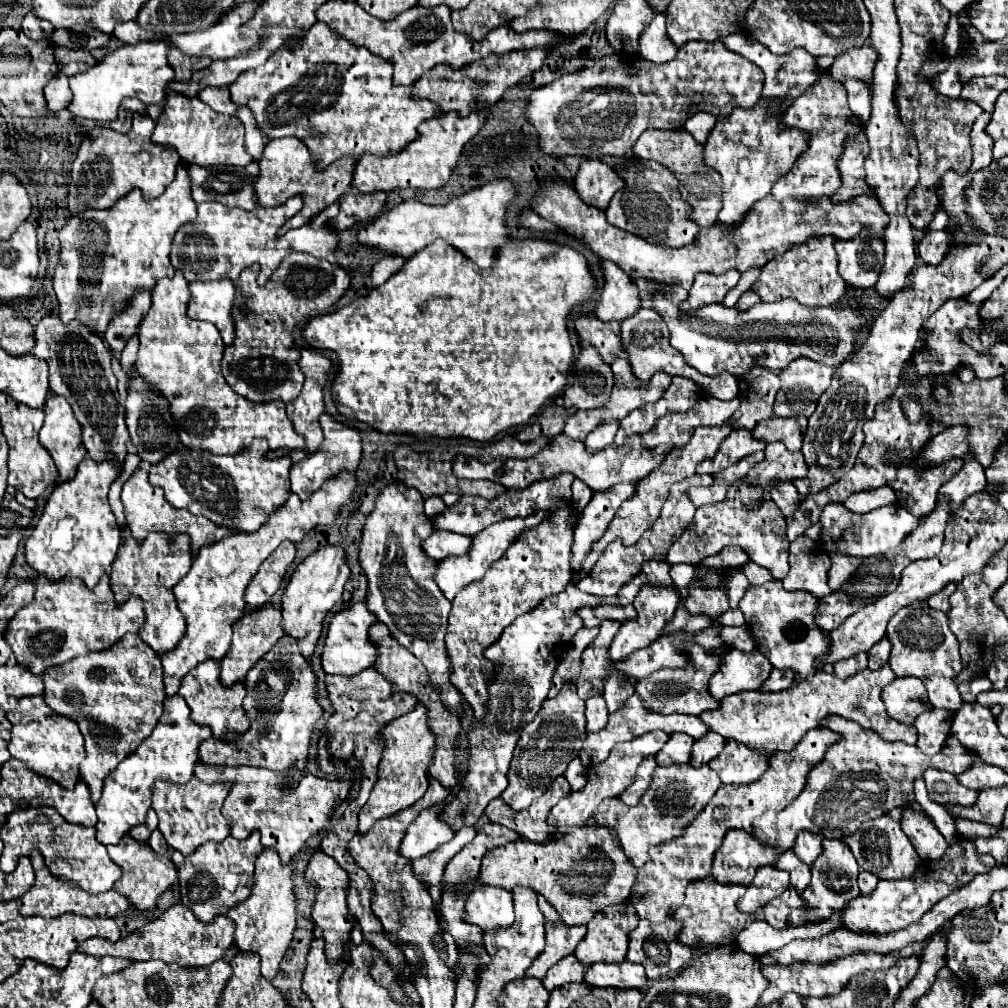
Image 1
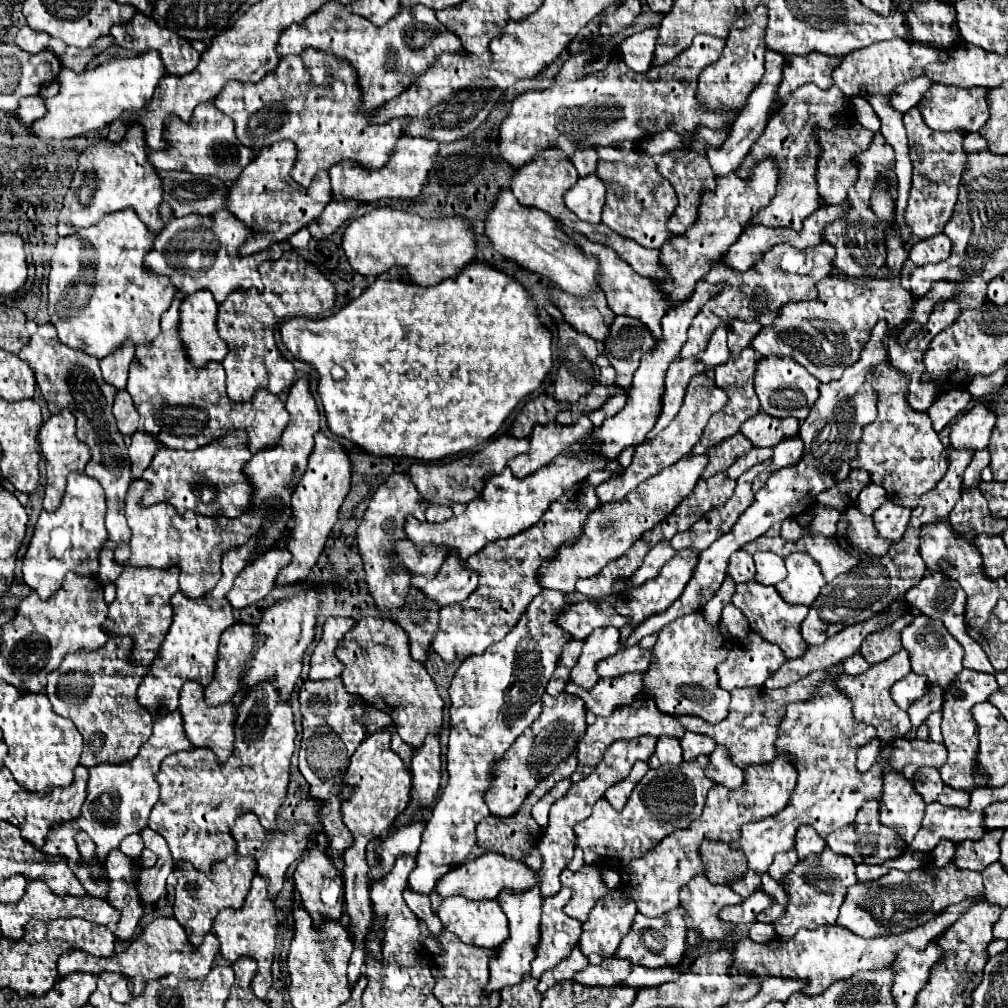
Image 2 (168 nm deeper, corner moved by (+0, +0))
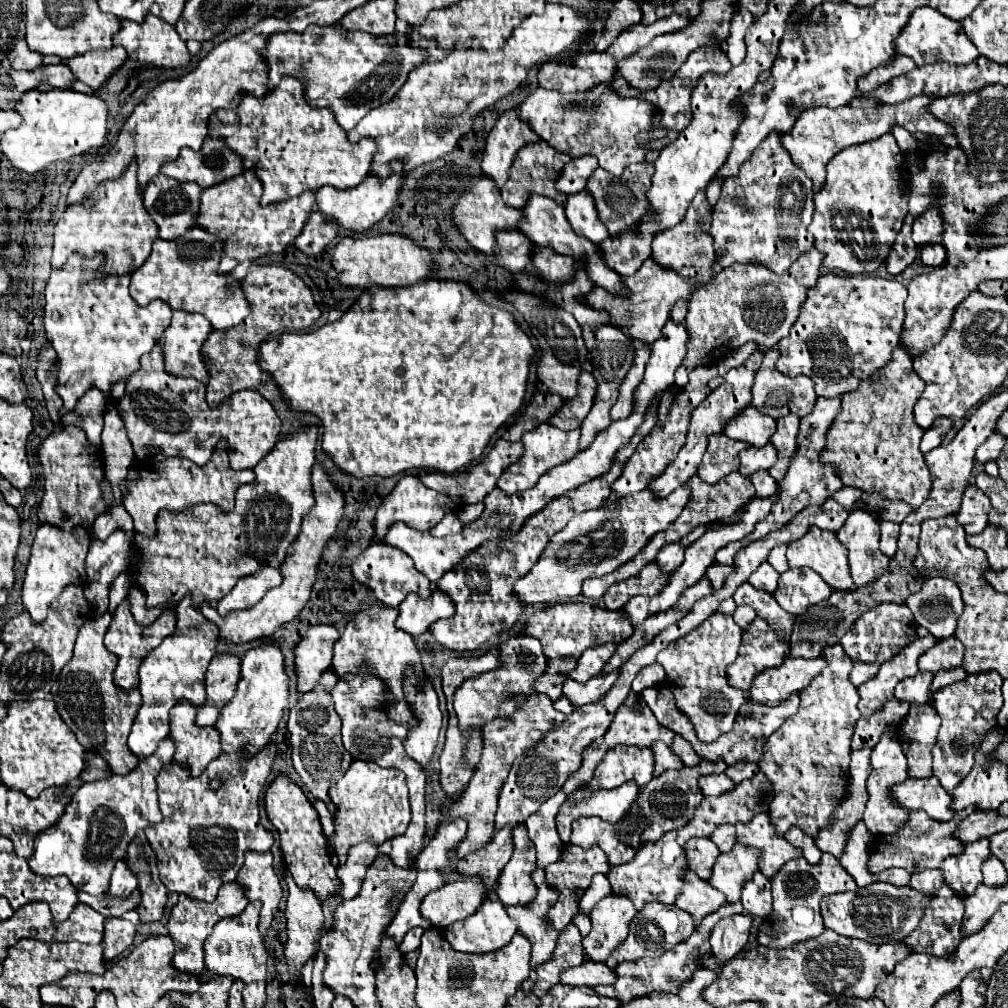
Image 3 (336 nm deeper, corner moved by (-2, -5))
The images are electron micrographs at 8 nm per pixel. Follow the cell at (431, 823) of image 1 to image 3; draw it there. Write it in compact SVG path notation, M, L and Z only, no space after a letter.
M368 842L354 844L348 850L346 864L336 868L338 878L340 878L340 894L338 894L340 898L344 898L344 900L356 898L356 894L360 892L360 886L362 886L362 878L364 878L368 866L372 864L372 860L376 858L376 854L378 854L378 846L368 844Z

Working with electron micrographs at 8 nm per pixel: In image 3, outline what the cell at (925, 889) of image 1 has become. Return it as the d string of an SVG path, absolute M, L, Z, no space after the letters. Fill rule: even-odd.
M874 882L866 888L858 888L856 892L844 892L844 894L832 894L830 898L824 898L824 902L820 902L820 914L824 914L824 926L834 930L836 934L848 936L848 938L860 938L866 942L902 942L920 922L922 914L924 914L924 906L928 904L928 894L920 894L916 890L912 890L910 886L898 888L892 884L884 884L884 882ZM892 900L900 906L904 906L902 914L892 914L892 912L884 912L884 906L888 906L886 902Z

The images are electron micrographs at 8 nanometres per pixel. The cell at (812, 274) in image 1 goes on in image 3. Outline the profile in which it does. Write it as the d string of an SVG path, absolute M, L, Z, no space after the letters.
M800 258L796 266L790 266L790 270L782 276L766 270L764 266L748 264L732 264L730 268L720 270L710 284L694 294L688 306L684 324L690 340L682 366L686 370L694 370L700 364L712 364L746 342L756 342L766 348L778 344L784 336L788 336L800 314L804 290L816 284L818 272L808 268L808 260Z

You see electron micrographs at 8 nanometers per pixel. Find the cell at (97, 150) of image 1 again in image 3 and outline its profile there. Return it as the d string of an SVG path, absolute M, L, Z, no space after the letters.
M132 162L118 180L100 184L92 196L66 208L54 232L52 268L60 268L74 252L82 258L104 254L104 264L100 266L102 274L132 274L150 256L156 238L158 226L144 208L136 180L136 162Z

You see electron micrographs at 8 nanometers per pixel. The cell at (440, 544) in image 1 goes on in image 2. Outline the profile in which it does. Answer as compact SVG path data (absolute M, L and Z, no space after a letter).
M406 539L394 545L394 553L402 557L400 565L410 569L414 575L426 575L428 579L438 573L446 557L446 549L414 549L414 545L410 545Z

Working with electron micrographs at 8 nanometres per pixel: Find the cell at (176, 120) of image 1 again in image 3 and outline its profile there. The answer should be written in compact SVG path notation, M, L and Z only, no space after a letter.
M210 138L202 150L184 147L178 160L164 164L160 172L178 182L196 182L200 188L208 188L242 174L242 162L222 140Z

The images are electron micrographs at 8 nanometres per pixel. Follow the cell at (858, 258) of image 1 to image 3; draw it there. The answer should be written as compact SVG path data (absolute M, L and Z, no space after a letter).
M884 134L872 142L848 146L828 162L826 172L828 174L822 190L814 194L816 210L810 224L810 230L816 238L816 248L824 252L822 266L838 268L858 276L874 274L884 264L884 258L888 256L888 250L904 222L904 214L908 214L908 168L904 154L900 156L896 138L892 134Z

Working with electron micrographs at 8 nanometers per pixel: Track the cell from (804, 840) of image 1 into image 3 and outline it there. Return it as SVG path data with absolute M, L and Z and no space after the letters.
M792 828L792 830L788 830L788 834L784 834L784 838L786 838L792 846L796 846L798 850L802 850L802 856L808 860L808 864L816 864L816 862L820 860L822 852L816 850L816 844L814 844L814 838L812 838L812 836L804 834L802 830Z

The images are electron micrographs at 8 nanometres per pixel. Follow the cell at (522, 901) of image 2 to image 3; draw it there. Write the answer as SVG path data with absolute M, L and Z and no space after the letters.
M524 824L512 828L512 842L514 852L508 866L504 866L500 884L496 886L496 896L504 904L524 906L536 898L536 886L530 878L532 870L536 870L536 850Z

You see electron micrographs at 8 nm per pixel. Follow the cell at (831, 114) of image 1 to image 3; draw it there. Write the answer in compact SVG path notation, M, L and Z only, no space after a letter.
M772 132L750 156L744 166L740 166L740 174L736 178L728 178L722 186L720 202L716 204L712 212L712 226L710 236L714 238L714 250L720 254L720 266L728 268L734 262L750 264L758 262L760 266L766 266L774 274L784 274L790 264L804 252L808 252L814 246L814 238L808 234L808 224L812 222L812 182L808 176L792 164L790 154L780 144L780 134Z

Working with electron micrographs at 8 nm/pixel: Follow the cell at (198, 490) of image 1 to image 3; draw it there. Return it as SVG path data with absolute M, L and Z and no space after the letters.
M166 458L162 462L150 462L138 466L136 482L128 482L128 492L124 496L124 508L134 520L134 530L146 538L152 538L156 532L156 514L160 510L180 510L204 502L212 502L224 510L234 508L234 494L238 486L255 481L251 469L234 472L230 468L216 468L214 462L206 466L196 466L184 458Z

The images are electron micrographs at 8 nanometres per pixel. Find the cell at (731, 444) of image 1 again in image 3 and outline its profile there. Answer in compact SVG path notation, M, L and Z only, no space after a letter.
M712 434L712 438L708 438L708 448L698 466L697 475L704 482L714 484L730 472L736 472L740 468L738 452L744 448L750 448L750 444L732 440L724 434Z

